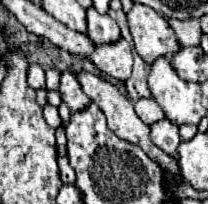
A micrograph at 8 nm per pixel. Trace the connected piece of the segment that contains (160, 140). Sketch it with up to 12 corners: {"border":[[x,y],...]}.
{"border":[[167,118],[151,126],[151,140],[169,156],[181,142],[177,124]]}

